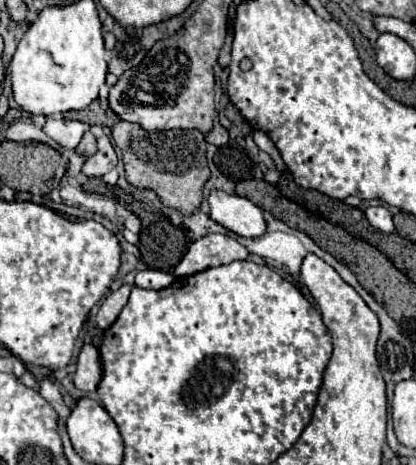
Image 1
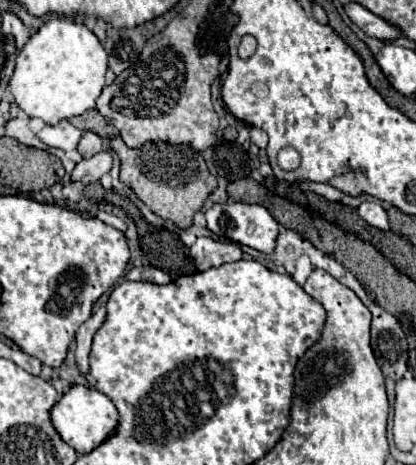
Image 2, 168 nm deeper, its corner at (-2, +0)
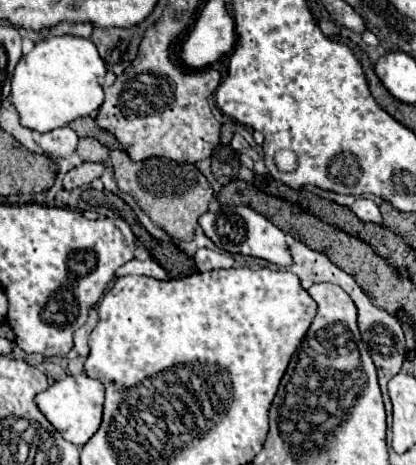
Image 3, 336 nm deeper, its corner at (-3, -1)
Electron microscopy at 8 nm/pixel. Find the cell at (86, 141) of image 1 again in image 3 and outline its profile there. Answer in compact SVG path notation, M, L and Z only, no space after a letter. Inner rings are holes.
M90 137L78 141L76 153L82 161L94 161L94 163L102 163L102 165L110 163L110 151L100 141L90 139Z

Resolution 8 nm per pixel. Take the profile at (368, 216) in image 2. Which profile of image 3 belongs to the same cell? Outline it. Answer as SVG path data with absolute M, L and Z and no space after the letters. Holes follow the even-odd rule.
M358 197L352 205L350 205L352 213L356 213L356 217L360 217L362 221L372 221L372 223L382 223L382 217L380 217L380 209L378 205L372 201L372 199L364 199L364 197Z

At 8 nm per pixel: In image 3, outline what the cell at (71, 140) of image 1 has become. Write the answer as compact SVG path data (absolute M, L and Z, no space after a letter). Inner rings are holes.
M66 125L66 127L52 129L48 133L38 135L36 143L42 147L44 153L52 155L54 159L58 159L58 157L70 157L76 151L78 135Z

